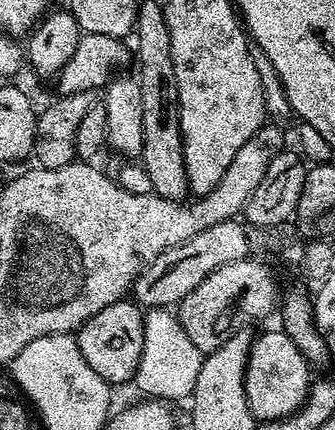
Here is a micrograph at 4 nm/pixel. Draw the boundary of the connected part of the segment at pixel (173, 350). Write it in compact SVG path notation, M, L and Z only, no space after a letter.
M151 308L143 319L145 344L139 365L137 383L144 390L144 395L155 400L172 400L171 398L190 399L195 392L197 376L205 355L189 340L185 328L181 328L178 313L167 308Z

